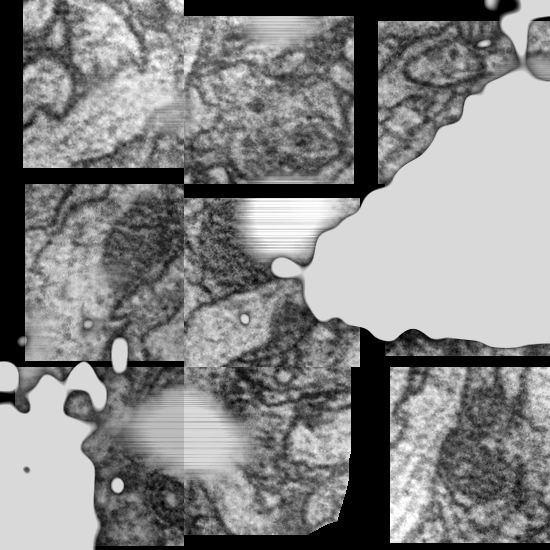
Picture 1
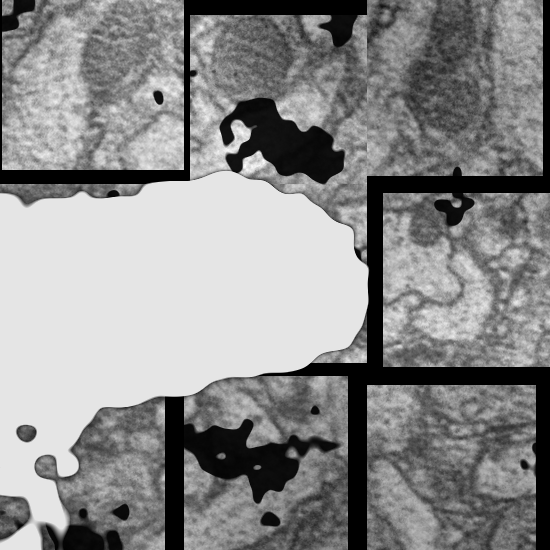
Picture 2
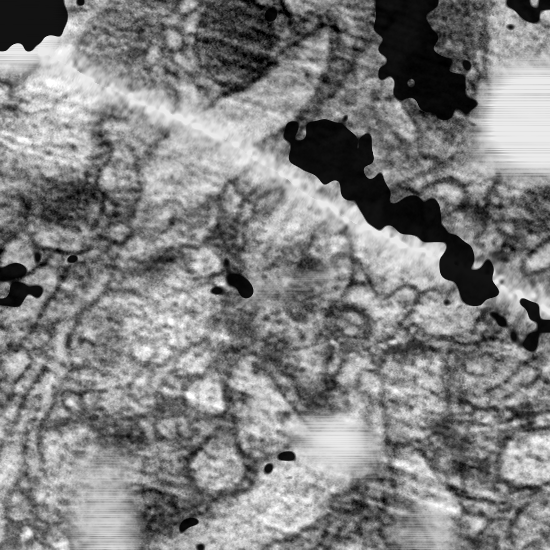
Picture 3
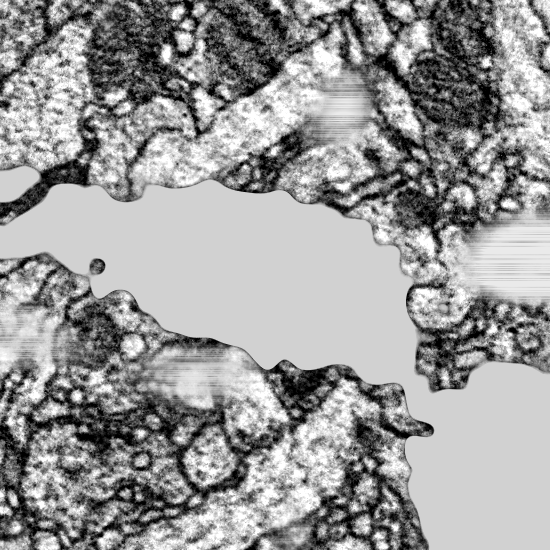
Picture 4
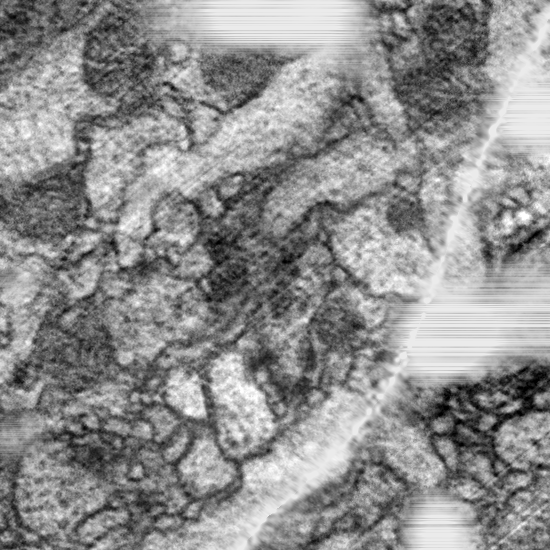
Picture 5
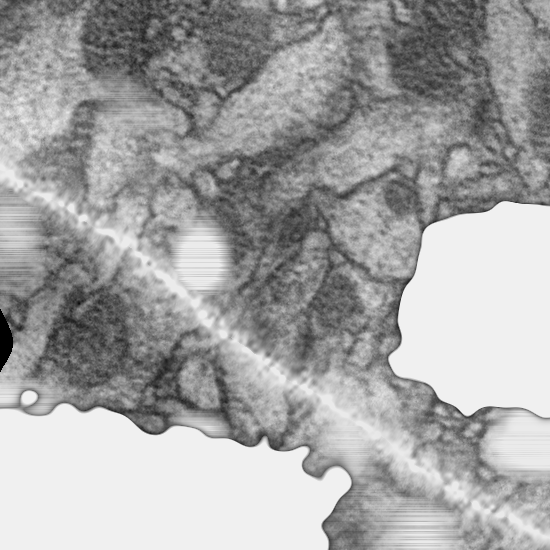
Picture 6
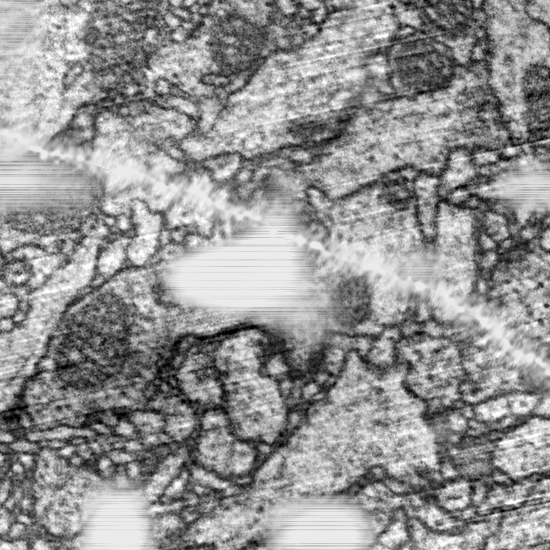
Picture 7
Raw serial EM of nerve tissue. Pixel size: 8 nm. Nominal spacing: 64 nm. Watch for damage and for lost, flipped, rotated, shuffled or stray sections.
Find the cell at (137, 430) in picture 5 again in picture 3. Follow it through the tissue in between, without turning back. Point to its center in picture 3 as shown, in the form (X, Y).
(166, 428)

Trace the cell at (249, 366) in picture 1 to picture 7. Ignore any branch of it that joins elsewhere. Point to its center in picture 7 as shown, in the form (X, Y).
(225, 168)

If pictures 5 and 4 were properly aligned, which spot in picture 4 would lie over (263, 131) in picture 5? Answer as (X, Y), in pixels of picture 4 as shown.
(269, 120)

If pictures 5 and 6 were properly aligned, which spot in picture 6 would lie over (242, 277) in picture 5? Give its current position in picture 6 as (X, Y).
(240, 262)

